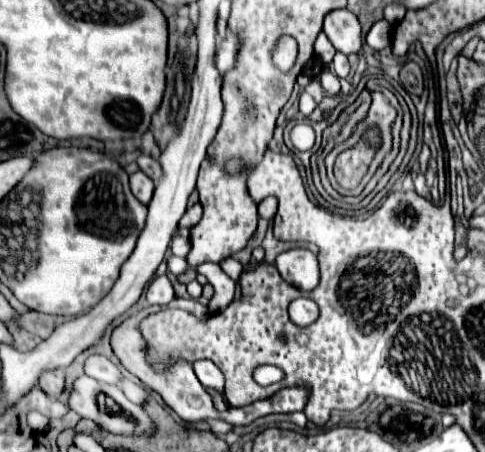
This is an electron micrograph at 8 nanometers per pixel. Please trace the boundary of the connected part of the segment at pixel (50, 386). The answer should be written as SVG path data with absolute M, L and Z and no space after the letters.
M56 369L56 371L52 371L52 373L44 373L44 375L40 377L40 387L42 387L48 395L58 397L58 395L62 395L64 389L66 389L66 375L62 373L62 369Z

